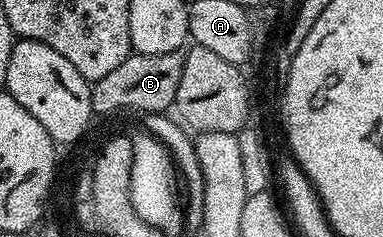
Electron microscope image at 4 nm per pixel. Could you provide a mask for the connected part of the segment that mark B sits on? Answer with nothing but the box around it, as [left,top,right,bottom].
[92,52,185,114]

